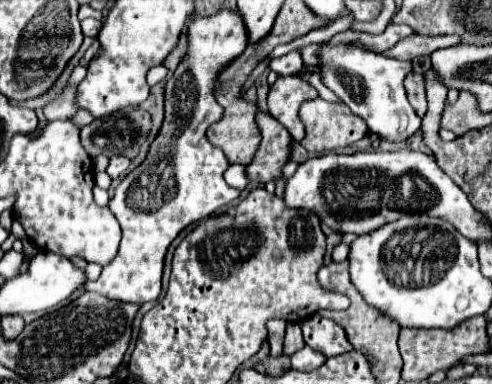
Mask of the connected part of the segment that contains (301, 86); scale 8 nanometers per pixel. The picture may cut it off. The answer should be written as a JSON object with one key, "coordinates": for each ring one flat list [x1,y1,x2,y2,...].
{"coordinates":[[296,75,278,77,278,81,270,87,270,93,268,93,270,115,288,129,292,139,302,141,306,131,302,121,298,119,298,107,304,99,316,97,316,95,318,95,316,89]]}

